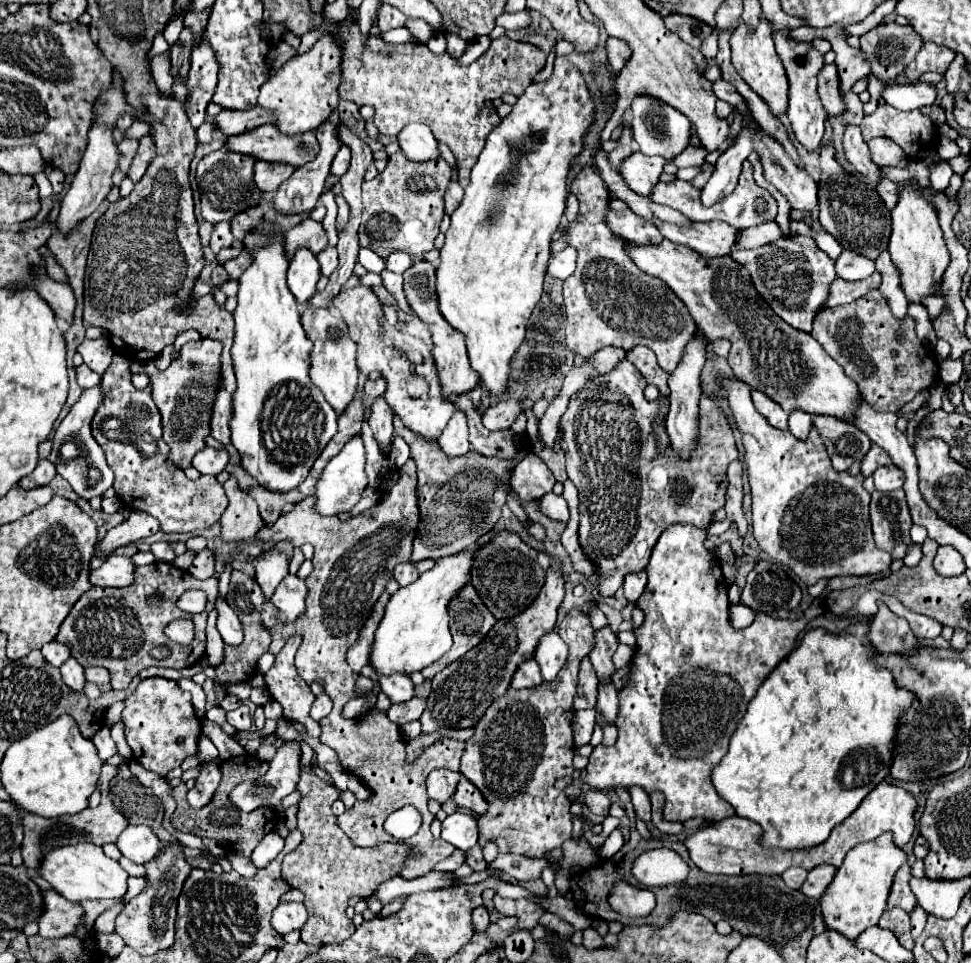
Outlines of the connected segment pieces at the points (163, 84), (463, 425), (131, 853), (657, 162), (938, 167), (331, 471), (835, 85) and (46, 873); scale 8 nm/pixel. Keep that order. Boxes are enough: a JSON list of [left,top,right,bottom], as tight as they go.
[[151,49,174,97],[438,411,470,457],[116,825,164,863],[618,151,664,195],[930,161,954,191],[314,437,366,515],[818,63,846,117],[40,843,128,901]]

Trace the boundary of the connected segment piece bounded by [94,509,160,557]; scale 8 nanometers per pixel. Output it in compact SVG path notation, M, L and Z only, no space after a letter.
M133 509L124 523L120 523L114 529L110 529L104 535L104 539L96 543L94 557L108 557L118 547L128 545L128 543L134 543L134 541L144 539L144 537L150 537L158 529L160 529L160 525L156 523L156 519L153 519L152 515Z

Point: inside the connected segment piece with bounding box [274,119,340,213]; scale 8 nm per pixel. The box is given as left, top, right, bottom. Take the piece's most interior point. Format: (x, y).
(299, 194)

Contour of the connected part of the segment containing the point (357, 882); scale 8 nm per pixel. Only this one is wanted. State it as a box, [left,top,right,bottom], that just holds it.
[282,767,408,945]

